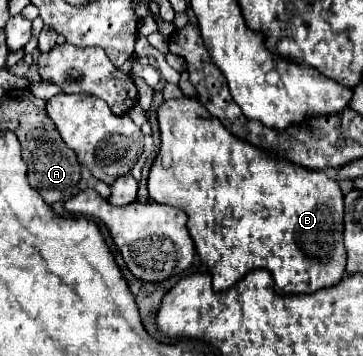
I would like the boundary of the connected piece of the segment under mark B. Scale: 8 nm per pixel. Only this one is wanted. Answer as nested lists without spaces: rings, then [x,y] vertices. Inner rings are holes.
[[[183,97],[183,99],[163,101],[163,105],[157,111],[157,117],[159,117],[159,127],[161,127],[161,149],[149,171],[149,201],[161,203],[161,205],[171,205],[171,207],[183,209],[187,213],[187,217],[189,217],[187,229],[193,237],[193,243],[195,243],[195,249],[197,249],[201,261],[209,267],[209,273],[213,277],[213,291],[227,291],[229,287],[233,287],[239,279],[243,279],[253,269],[269,271],[273,275],[275,291],[279,295],[313,293],[313,291],[337,285],[343,279],[345,263],[347,263],[347,251],[343,245],[343,193],[335,179],[331,179],[325,171],[307,171],[295,163],[271,159],[267,153],[259,151],[257,147],[253,147],[253,145],[237,139],[233,133],[229,133],[223,127],[223,123],[217,117],[213,117],[197,99]]]

